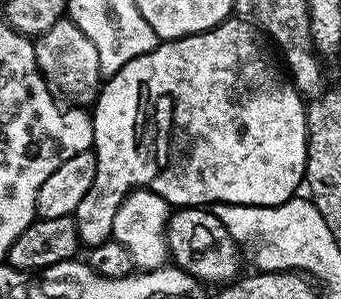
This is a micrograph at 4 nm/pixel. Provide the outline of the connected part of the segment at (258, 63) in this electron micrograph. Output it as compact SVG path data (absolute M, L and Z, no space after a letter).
M233 16L213 30L201 34L191 34L185 38L169 38L161 41L153 50L130 60L112 78L101 85L94 105L92 116L92 150L96 155L96 171L94 180L82 196L74 215L78 236L85 247L91 248L109 241L114 224L114 216L124 203L127 194L137 188L143 188L162 196L169 207L187 206L211 207L213 203L228 202L230 205L276 206L290 201L301 189L304 182L304 169L308 159L308 125L306 124L306 102L293 84L291 77L282 69L281 63L268 51L269 43L259 26L240 16Z

